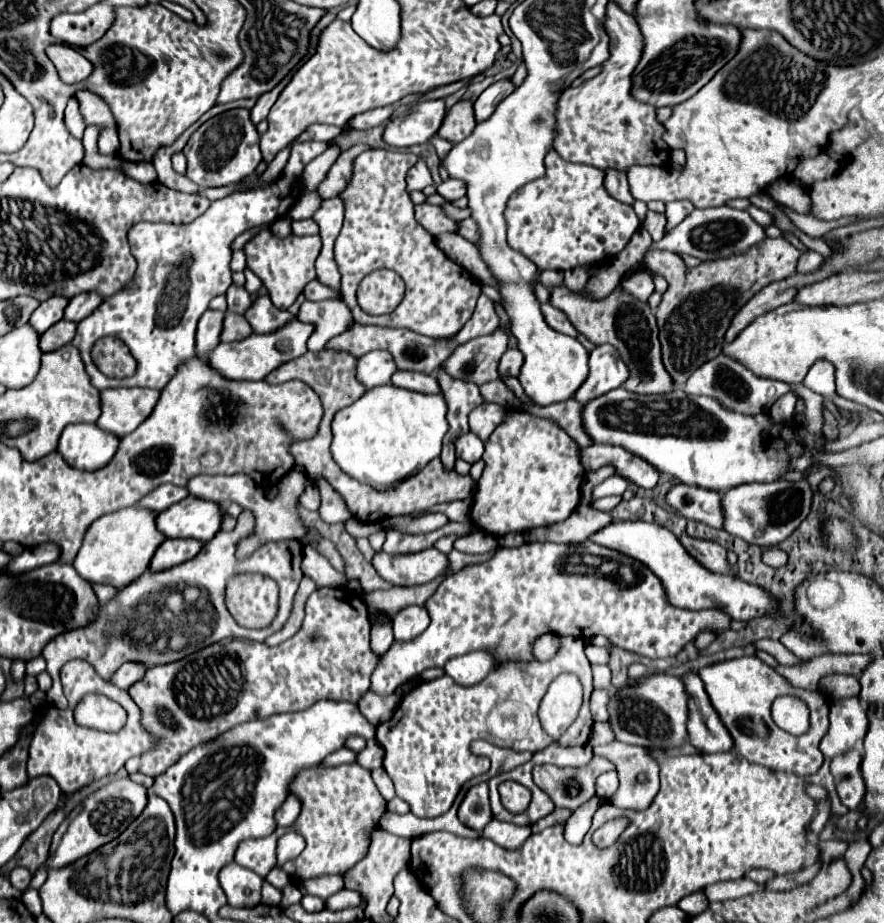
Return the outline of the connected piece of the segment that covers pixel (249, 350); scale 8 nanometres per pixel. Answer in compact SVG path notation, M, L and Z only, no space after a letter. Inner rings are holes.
M289 321L285 329L277 329L277 333L265 333L265 337L251 333L247 339L235 341L235 343L219 343L211 355L209 363L215 371L219 371L223 377L233 381L261 381L269 375L269 371L277 369L279 365L287 363L289 359L297 359L303 353L307 353L307 339L313 333L313 325L301 323L301 321Z

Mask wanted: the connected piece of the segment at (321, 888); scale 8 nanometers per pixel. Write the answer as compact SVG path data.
M329 875L317 877L317 879L309 879L297 885L297 889L301 893L309 893L309 895L317 895L323 900L333 895L344 887L343 877L341 875Z

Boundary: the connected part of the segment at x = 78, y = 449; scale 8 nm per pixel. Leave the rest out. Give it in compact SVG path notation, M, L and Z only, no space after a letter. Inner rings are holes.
M75 423L63 429L57 451L71 467L83 471L97 471L113 459L117 447L117 435L99 429L95 423Z

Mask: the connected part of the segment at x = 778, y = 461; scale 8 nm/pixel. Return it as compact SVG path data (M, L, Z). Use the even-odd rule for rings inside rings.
M625 387L613 389L585 403L583 425L595 443L621 445L631 453L649 461L661 473L673 475L685 485L695 485L695 487L713 489L713 491L731 489L741 483L753 483L753 481L759 481L759 483L777 481L783 473L789 471L791 457L787 455L785 447L791 441L795 441L793 431L797 429L797 423L775 425L767 413L753 415L753 417L733 413L729 409L723 409L711 397L693 397L683 393L681 389L673 389L663 395L639 395L639 393L627 391Z

